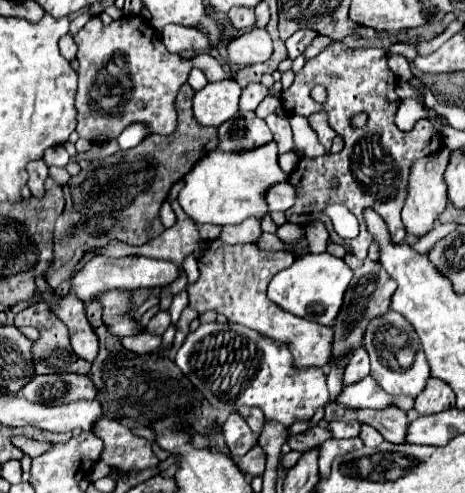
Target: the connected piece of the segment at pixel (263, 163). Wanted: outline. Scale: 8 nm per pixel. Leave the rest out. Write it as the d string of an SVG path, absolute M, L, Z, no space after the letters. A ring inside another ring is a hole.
M268 142L256 150L242 150L236 154L228 154L222 150L214 150L206 154L184 178L184 188L180 190L178 204L196 224L242 224L246 218L254 216L262 220L268 214L268 204L264 202L264 194L276 184L286 182L288 176L278 166L278 146L276 142Z

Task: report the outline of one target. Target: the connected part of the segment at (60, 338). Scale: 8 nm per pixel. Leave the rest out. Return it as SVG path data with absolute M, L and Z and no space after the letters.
M46 302L32 304L26 310L18 312L16 318L14 318L14 326L18 326L18 328L22 328L22 326L34 326L34 328L40 330L40 340L36 340L34 346L32 346L32 360L34 360L36 374L64 374L64 372L74 372L74 374L90 376L90 362L84 362L82 358L78 358L74 354L74 350L70 348L68 328L48 310Z

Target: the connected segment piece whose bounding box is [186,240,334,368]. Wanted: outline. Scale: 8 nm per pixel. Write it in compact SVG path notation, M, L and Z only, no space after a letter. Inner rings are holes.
M218 240L208 242L208 250L204 252L204 258L198 262L200 278L194 286L186 286L186 292L190 296L190 308L194 308L198 314L216 310L218 314L224 314L230 322L244 324L252 330L258 330L260 334L266 334L268 338L284 342L290 348L294 356L294 364L298 368L308 368L308 366L322 368L330 364L334 358L332 328L320 326L316 322L308 322L290 312L284 312L266 296L268 282L280 270L292 266L292 262L294 262L294 254L284 250L264 252L264 250L258 250L254 244L228 246Z

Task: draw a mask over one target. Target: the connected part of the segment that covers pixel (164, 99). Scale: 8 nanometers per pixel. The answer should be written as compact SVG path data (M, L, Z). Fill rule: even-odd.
M92 16L88 24L74 36L74 42L78 44L78 92L76 92L76 132L80 138L86 138L90 142L108 142L122 134L122 130L134 122L146 124L148 132L152 134L172 134L176 130L176 94L180 86L188 80L190 70L196 66L207 75L208 82L233 78L232 73L224 72L224 68L218 64L216 58L208 54L194 56L192 60L182 60L178 54L172 54L162 44L158 32L140 16L122 16L120 20L114 20L110 26L104 26L98 16Z

